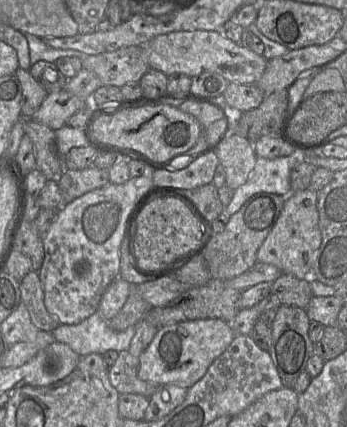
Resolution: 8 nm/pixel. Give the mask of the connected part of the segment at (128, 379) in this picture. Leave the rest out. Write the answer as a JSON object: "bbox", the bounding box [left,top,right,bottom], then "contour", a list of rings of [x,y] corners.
{"bbox":[109,350,160,398],"contour":[[[128,350],[120,351],[115,363],[109,368],[109,379],[114,388],[123,393],[135,393],[141,394],[147,398],[150,398],[156,390],[160,387],[152,383],[139,379],[138,377],[139,358],[133,357]]]}

